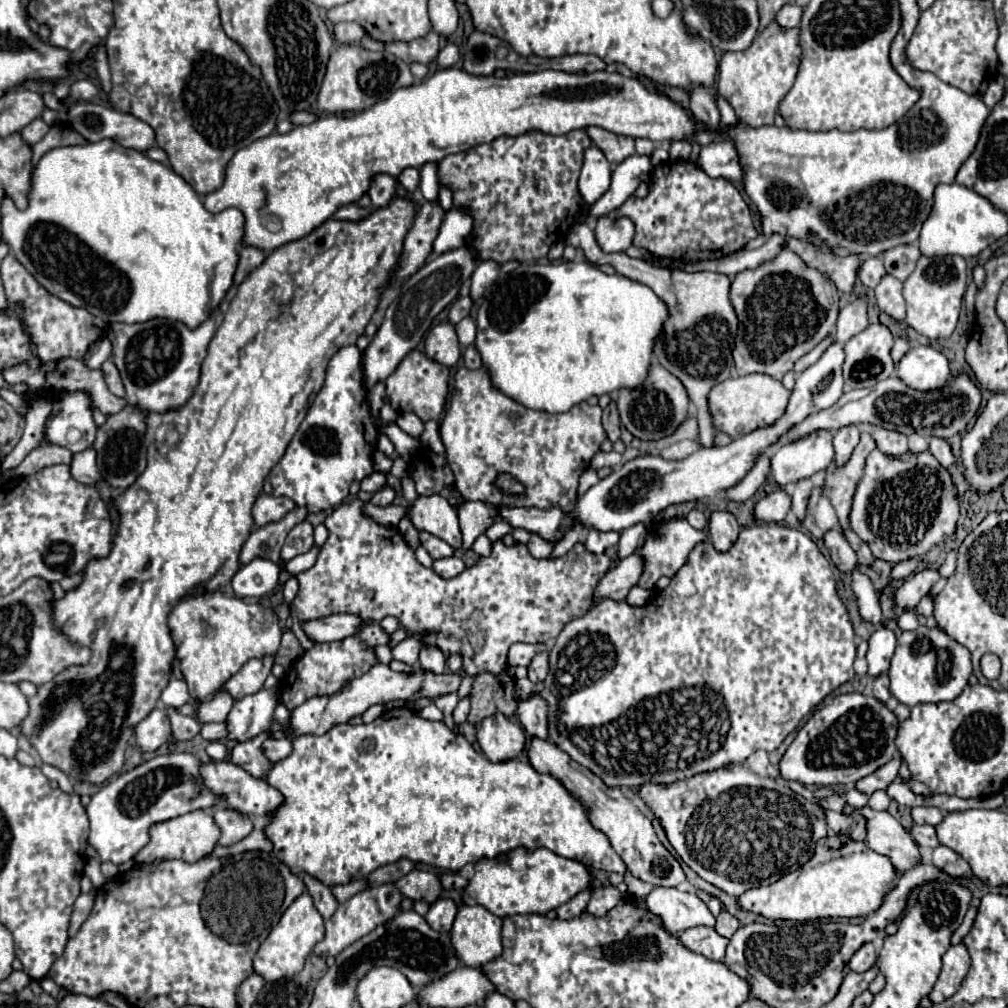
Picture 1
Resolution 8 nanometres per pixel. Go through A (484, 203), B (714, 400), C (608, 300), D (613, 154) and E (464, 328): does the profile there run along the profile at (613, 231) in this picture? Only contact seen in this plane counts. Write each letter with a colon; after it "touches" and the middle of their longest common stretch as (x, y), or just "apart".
A: apart
B: apart
C: apart
D: apart
E: apart

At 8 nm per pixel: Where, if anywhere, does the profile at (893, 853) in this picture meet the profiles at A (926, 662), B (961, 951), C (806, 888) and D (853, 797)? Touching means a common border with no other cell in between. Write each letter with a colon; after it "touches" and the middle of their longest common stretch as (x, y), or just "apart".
A: apart
B: apart
C: touches (880, 853)
D: touches (855, 807)

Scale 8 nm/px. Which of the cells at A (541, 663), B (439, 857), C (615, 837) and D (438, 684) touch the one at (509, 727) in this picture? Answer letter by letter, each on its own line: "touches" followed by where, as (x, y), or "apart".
A: apart
B: touches (496, 761)
C: touches (525, 746)
D: apart

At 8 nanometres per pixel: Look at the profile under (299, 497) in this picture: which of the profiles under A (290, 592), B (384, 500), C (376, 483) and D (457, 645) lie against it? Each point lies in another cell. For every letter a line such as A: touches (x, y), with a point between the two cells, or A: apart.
A: apart
B: apart
C: touches (368, 475)
D: touches (339, 504)

